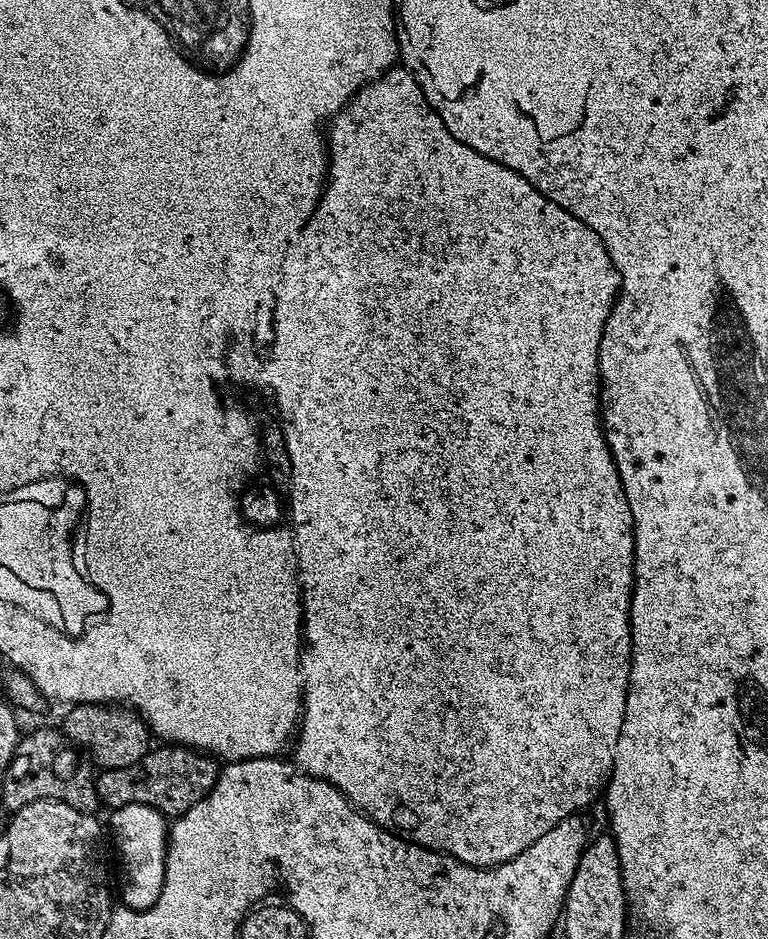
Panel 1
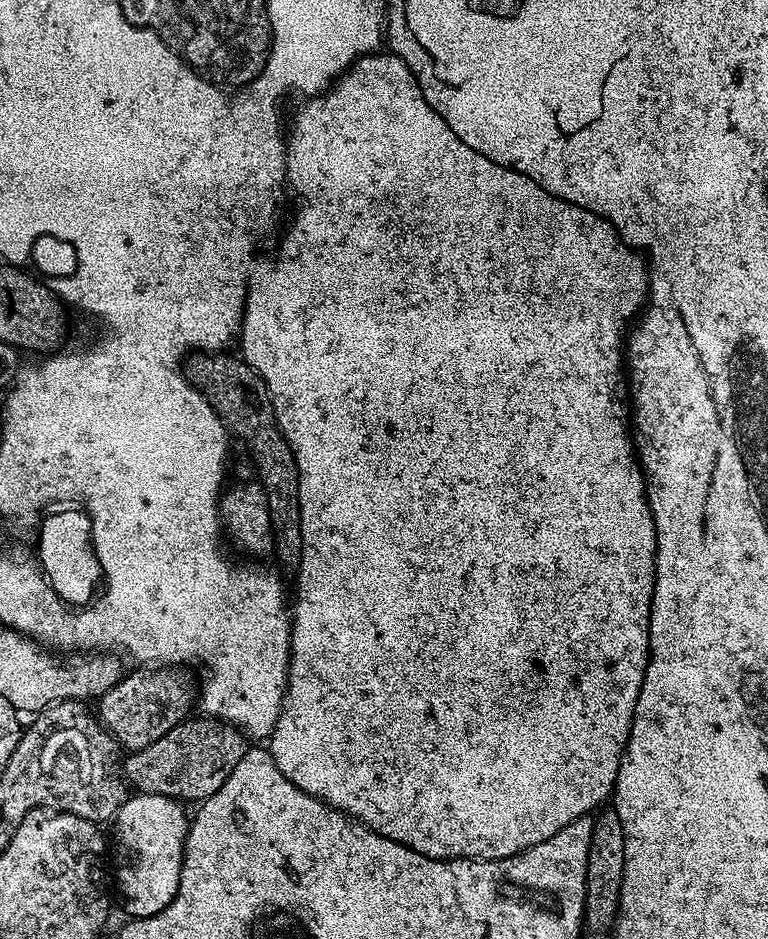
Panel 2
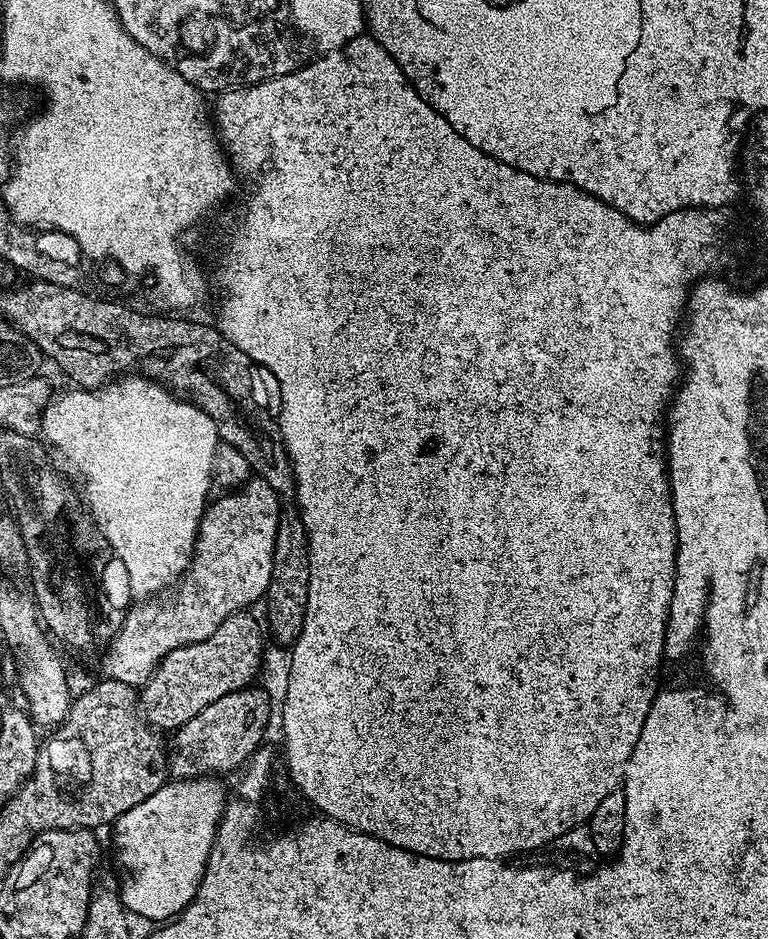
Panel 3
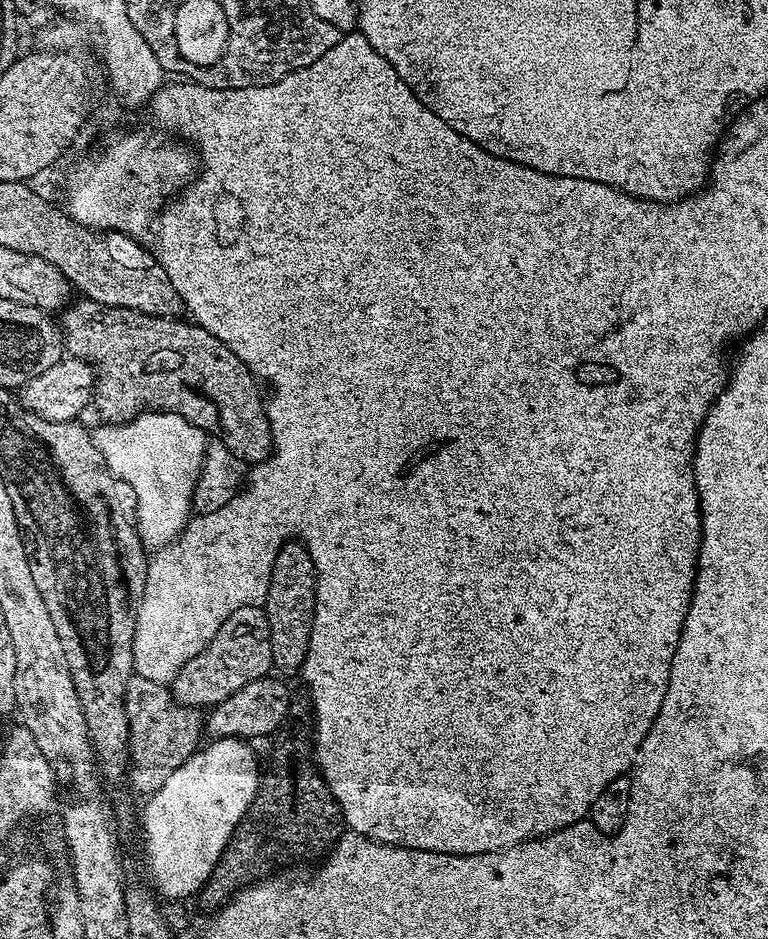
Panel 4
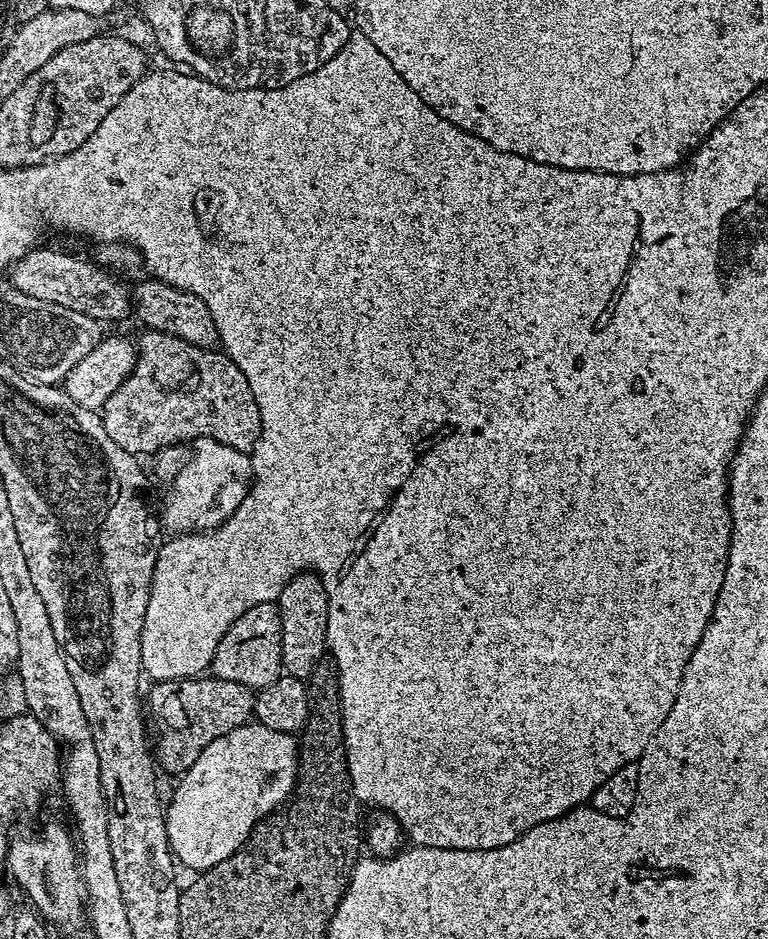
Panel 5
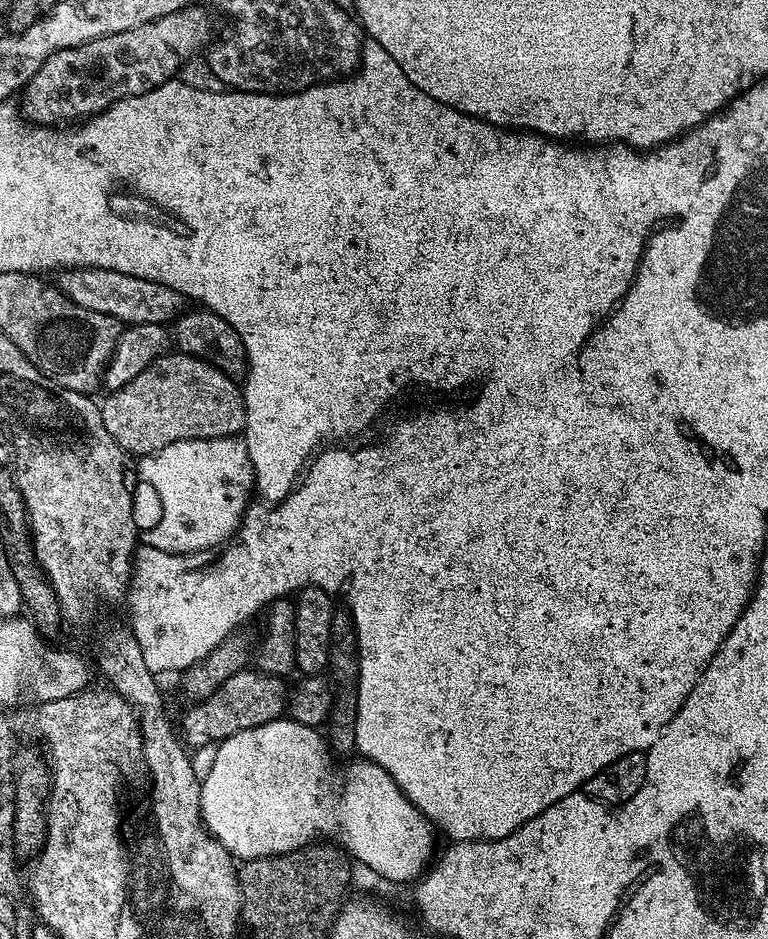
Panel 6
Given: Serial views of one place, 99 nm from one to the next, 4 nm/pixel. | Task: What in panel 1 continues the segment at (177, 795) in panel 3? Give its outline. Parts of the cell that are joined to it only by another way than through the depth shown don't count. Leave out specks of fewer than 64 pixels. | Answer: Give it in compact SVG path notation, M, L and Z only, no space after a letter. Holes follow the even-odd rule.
M131 804L115 809L111 813L112 832L116 835L116 848L120 851L120 888L118 884L118 896L122 899L123 907L132 908L135 912L146 910L158 902L158 894L162 894L164 875L166 874L166 850L168 849L169 821L158 810L141 804Z

